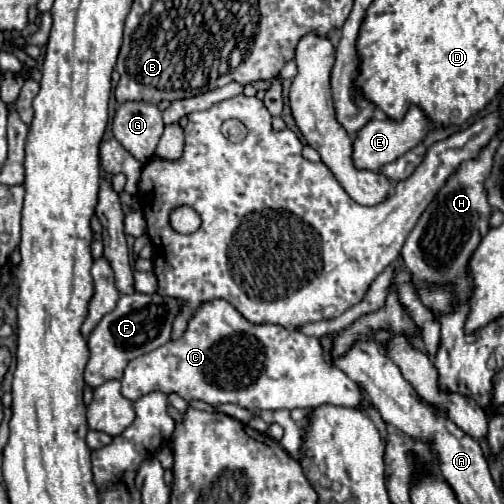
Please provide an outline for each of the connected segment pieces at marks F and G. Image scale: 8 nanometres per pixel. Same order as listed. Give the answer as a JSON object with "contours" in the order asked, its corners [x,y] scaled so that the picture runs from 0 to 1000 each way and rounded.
{"contours":[[[[266,579],[258,587],[238,587],[234,607],[210,623],[190,655],[175,667],[175,722],[167,730],[167,758],[179,770],[190,770],[214,754],[238,754],[246,730],[258,714],[294,702],[337,675],[341,635],[357,619],[357,595],[329,591],[317,583],[282,583]]],[[[246,202],[230,214],[226,274],[278,321],[290,321],[321,270],[321,222],[306,206]]]]}

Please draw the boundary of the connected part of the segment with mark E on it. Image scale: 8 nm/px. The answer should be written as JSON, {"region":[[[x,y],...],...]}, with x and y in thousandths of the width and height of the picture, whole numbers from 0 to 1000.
{"region":[[[813,210],[813,218],[806,222],[806,230],[798,238],[750,238],[738,234],[706,270],[702,278],[702,325],[710,333],[726,333],[726,337],[754,337],[762,325],[774,325],[782,317],[790,317],[798,306],[806,306],[810,298],[817,298],[821,290],[829,290],[853,254],[853,238],[849,230],[829,214],[829,210]]]}

